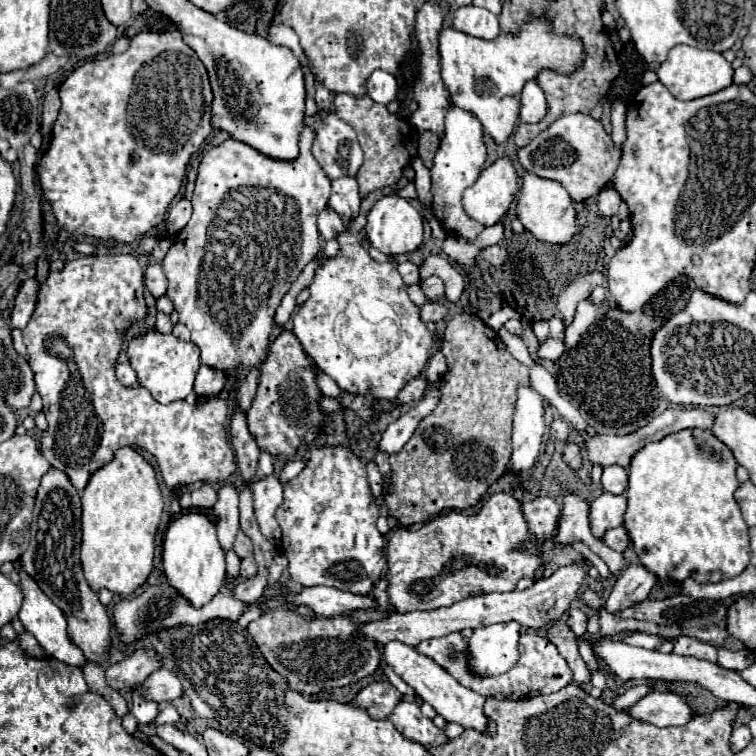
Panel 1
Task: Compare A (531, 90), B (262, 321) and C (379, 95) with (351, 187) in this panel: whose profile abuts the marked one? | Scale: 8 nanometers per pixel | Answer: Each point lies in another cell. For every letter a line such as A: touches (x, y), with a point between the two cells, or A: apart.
A: apart
B: touches (330, 192)
C: apart

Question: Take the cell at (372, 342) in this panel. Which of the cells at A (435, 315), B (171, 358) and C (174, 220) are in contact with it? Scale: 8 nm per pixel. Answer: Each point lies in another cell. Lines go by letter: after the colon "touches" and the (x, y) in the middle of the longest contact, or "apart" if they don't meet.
A: touches (420, 317)
B: apart
C: apart

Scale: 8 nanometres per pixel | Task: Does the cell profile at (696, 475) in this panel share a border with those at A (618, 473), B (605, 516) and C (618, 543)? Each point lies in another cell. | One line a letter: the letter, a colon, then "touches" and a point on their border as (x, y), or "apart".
A: touches (627, 481)
B: touches (626, 508)
C: touches (627, 534)

